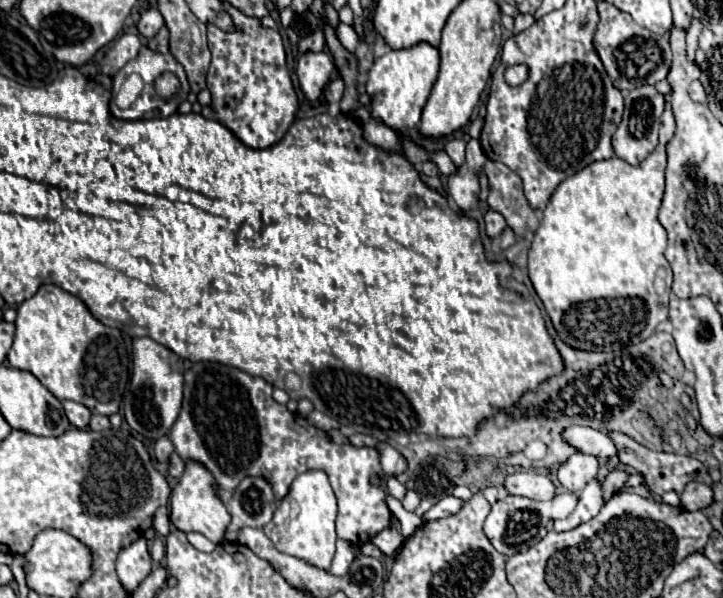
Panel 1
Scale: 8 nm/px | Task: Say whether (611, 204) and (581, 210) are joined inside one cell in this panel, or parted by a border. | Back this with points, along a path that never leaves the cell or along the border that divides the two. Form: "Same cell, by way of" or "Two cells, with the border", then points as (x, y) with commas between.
Same cell, by way of (596, 209)

